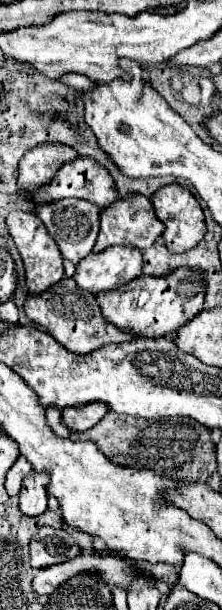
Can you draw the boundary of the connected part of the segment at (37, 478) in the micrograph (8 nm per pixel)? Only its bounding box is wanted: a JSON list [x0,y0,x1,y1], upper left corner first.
[19,471,49,517]

